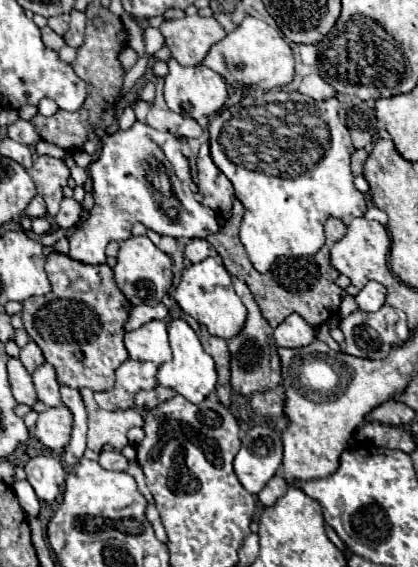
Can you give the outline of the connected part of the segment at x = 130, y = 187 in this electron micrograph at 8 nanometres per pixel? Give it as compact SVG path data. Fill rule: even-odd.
M134 122L128 130L116 130L110 134L104 144L100 158L90 164L90 178L92 178L92 196L94 196L94 210L90 218L82 224L82 228L70 238L70 252L68 256L82 264L104 264L104 248L110 240L128 240L130 230L136 222L142 222L148 230L156 234L170 236L170 238L206 238L218 230L216 214L210 208L204 208L194 194L190 192L190 166L184 154L180 152L180 138L172 132L160 132L150 128L148 124ZM152 160L158 160L166 170L176 172L176 178L182 184L180 204L182 210L178 212L176 220L170 220L166 214L158 212L154 206L154 196L150 192L150 182L146 180L146 170Z

